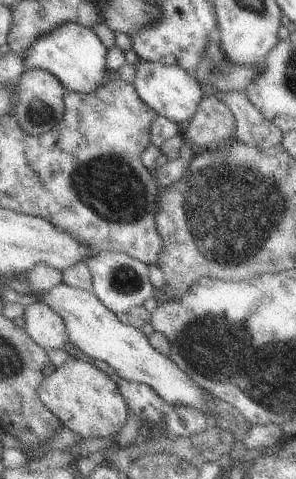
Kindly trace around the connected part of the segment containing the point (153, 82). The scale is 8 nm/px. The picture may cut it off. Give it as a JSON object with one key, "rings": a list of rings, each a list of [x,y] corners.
{"rings":[[[142,63],[136,67],[136,80],[133,82],[138,96],[157,112],[181,125],[187,125],[198,112],[200,101],[204,97],[201,84],[193,77],[192,73],[179,66]]]}

